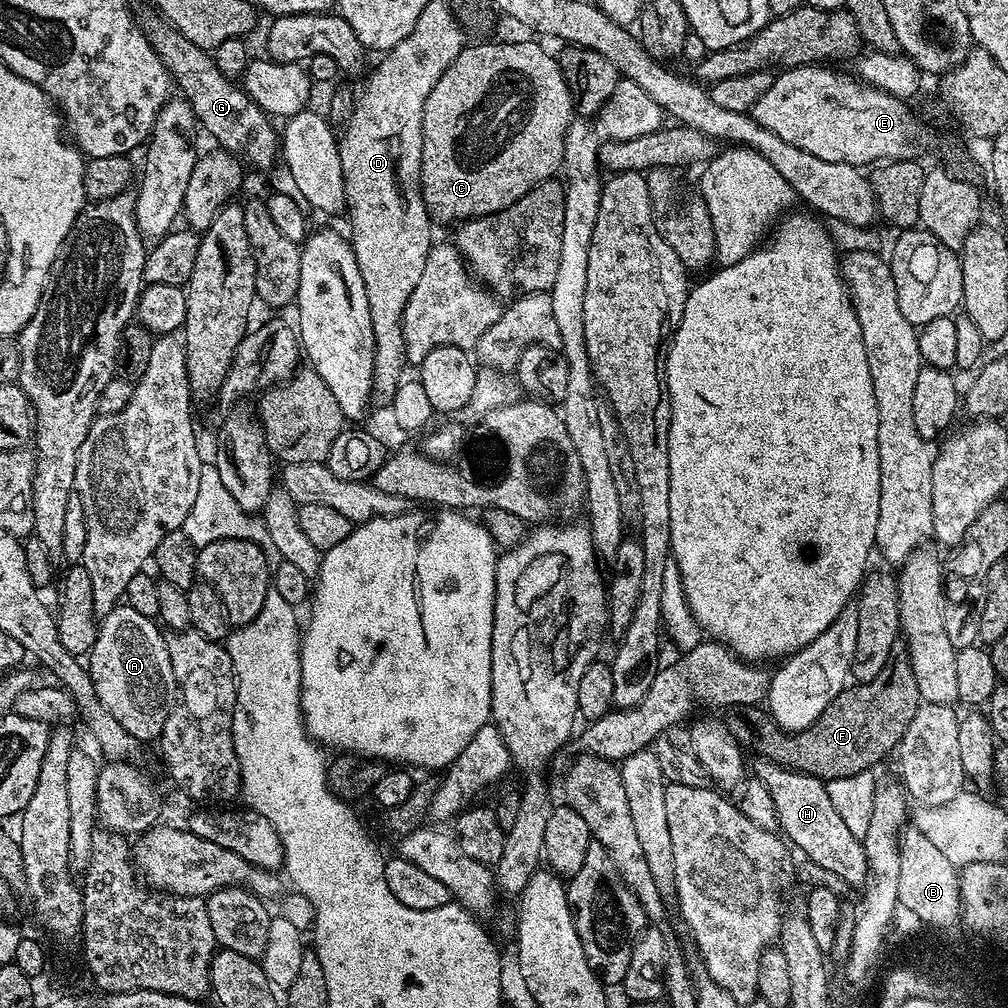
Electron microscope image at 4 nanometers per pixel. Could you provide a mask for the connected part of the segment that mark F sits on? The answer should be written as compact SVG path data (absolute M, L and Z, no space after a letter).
M897 642L886 666L882 666L872 680L846 687L808 729L785 732L763 707L754 704L729 711L726 723L741 749L761 756L761 761L791 768L793 772L805 772L827 782L873 771L875 764L882 763L890 754L892 756L921 703L914 666L910 666L910 654L903 643Z

